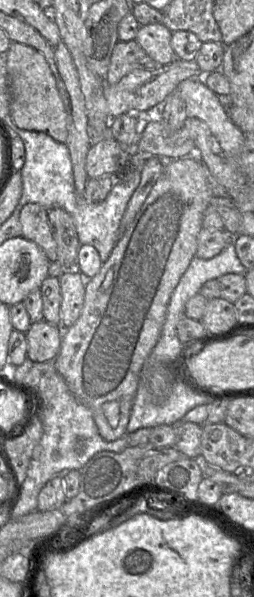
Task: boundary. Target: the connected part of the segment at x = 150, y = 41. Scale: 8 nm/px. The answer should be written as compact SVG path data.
M163 23L140 25L136 40L159 65L169 64L176 59L171 46L173 32Z

